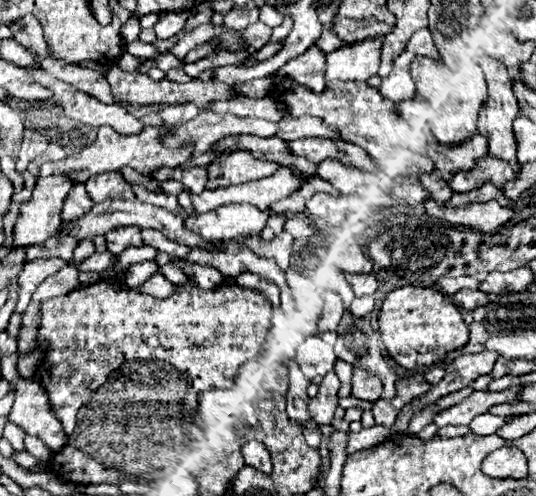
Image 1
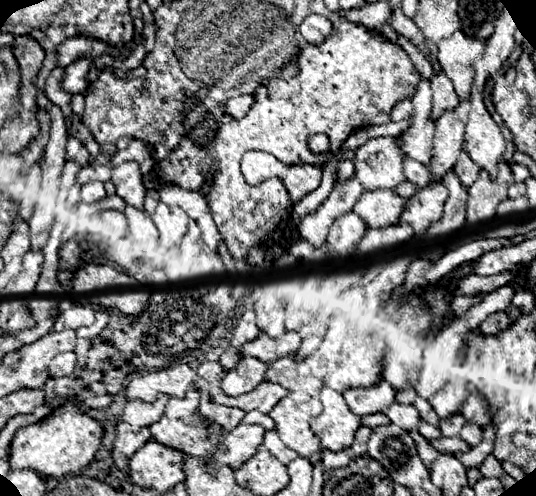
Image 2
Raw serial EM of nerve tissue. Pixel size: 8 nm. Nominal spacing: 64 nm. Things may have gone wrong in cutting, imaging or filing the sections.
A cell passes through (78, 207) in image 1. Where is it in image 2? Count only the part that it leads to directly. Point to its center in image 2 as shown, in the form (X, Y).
(466, 169)

